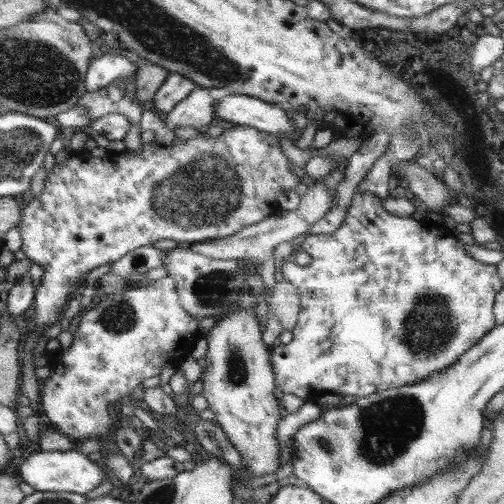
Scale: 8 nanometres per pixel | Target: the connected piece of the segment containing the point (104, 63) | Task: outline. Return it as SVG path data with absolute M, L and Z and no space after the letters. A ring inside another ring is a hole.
M100 50L96 60L91 60L86 74L86 89L90 92L100 91L120 78L136 76L138 68L125 56L114 50Z

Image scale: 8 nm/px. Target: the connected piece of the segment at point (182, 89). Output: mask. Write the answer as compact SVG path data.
M170 73L149 104L165 116L175 107L175 104L186 98L197 87L195 82L184 78L181 74Z

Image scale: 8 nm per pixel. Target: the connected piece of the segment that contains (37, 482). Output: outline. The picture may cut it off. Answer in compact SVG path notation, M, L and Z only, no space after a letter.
M72 448L67 451L36 451L21 464L19 468L22 482L32 486L38 492L75 492L86 494L90 490L95 490L96 486L104 480L106 474L104 470L94 464L92 460L86 458L78 448Z

